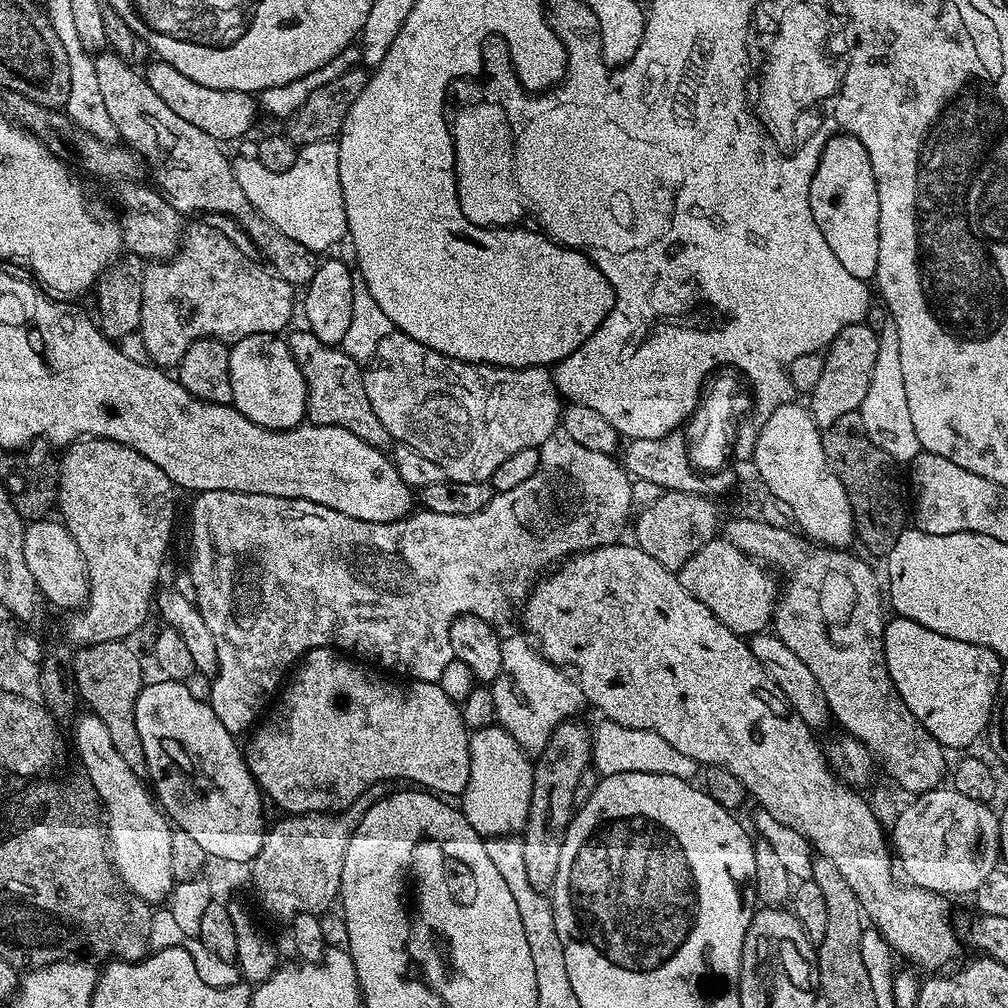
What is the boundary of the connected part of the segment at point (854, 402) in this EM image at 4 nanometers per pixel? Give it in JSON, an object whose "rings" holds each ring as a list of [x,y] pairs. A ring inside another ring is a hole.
{"rings":[[[868,322],[846,326],[823,353],[822,376],[810,393],[810,411],[817,425],[827,426],[838,422],[846,414],[855,412],[863,404],[870,387],[871,376],[878,362],[880,336]]]}

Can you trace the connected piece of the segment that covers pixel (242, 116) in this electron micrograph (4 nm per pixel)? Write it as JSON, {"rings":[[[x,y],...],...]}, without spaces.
{"rings":[[[157,59],[156,64],[147,65],[146,79],[150,90],[178,114],[178,118],[183,118],[185,122],[190,122],[190,126],[198,126],[210,138],[227,142],[236,140],[239,136],[244,136],[252,128],[252,123],[256,120],[258,104],[247,92],[238,90],[218,90],[210,86],[202,86],[202,82],[194,82],[194,78],[186,78],[182,70],[174,70],[165,60]]]}

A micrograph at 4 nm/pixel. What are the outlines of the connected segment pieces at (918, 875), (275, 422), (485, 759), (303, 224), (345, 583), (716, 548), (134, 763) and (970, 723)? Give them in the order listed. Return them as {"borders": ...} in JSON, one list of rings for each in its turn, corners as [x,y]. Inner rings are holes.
{"borders":[[[[951,786],[917,795],[890,828],[890,844],[902,876],[904,871],[903,879],[920,890],[945,898],[975,894],[986,876],[998,868],[1001,857],[999,815],[988,807],[985,801],[969,798]]],[[[270,332],[250,334],[231,345],[228,357],[232,404],[243,416],[258,426],[277,430],[299,428],[305,423],[308,391],[302,370],[298,370],[298,362],[294,362],[290,354],[287,339]]],[[[499,726],[477,728],[469,735],[470,782],[458,804],[466,822],[482,837],[523,833],[530,810],[533,761],[508,731]]],[[[335,139],[319,140],[318,142],[303,145],[297,154],[294,166],[286,172],[269,172],[257,157],[242,156],[232,160],[234,176],[238,186],[245,191],[246,198],[254,206],[256,212],[263,214],[268,221],[273,222],[287,237],[306,246],[310,251],[322,254],[347,235],[345,206],[342,202],[341,178],[338,175],[338,142]]],[[[560,434],[550,437],[545,444],[540,445],[539,449],[538,470],[534,470],[534,474],[530,474],[526,482],[514,486],[514,490],[496,492],[491,502],[476,514],[461,516],[420,510],[389,524],[362,522],[358,518],[350,518],[350,514],[330,510],[330,506],[318,506],[309,500],[274,498],[266,494],[246,494],[230,490],[210,490],[199,493],[193,499],[196,501],[192,504],[192,521],[188,524],[188,576],[192,579],[193,590],[196,591],[196,594],[194,593],[196,608],[206,620],[207,629],[213,634],[217,647],[217,672],[211,677],[210,705],[226,730],[233,734],[244,731],[247,733],[261,719],[262,713],[269,707],[270,701],[277,695],[281,685],[285,683],[293,665],[311,648],[334,648],[353,657],[365,656],[369,660],[367,661],[369,665],[387,670],[409,681],[439,682],[442,678],[442,670],[453,659],[450,648],[450,626],[458,616],[477,615],[478,618],[484,619],[493,626],[501,626],[500,624],[506,623],[515,612],[517,615],[518,609],[528,599],[529,592],[532,591],[541,574],[547,573],[553,566],[559,565],[578,552],[617,543],[623,537],[620,535],[623,534],[624,527],[627,524],[629,527],[630,517],[634,512],[633,481],[621,461],[606,454],[598,454],[594,450],[586,450],[578,446],[578,442]],[[592,512],[596,512],[596,520],[600,520],[600,528],[588,528],[588,516],[592,516]]],[[[717,538],[702,546],[698,554],[680,567],[678,575],[684,589],[730,631],[751,638],[773,623],[778,599],[777,577],[775,580],[765,565],[738,550],[729,540]]],[[[111,640],[77,647],[72,658],[72,673],[83,707],[85,704],[88,707],[85,709],[91,715],[102,718],[102,723],[106,725],[114,747],[118,749],[118,754],[122,754],[126,766],[140,774],[145,771],[145,764],[142,741],[135,722],[135,702],[138,701],[140,689],[146,683],[146,677],[144,668],[130,645],[131,643],[123,640]]],[[[896,616],[889,619],[884,625],[884,653],[892,685],[898,690],[902,702],[906,702],[910,714],[914,714],[914,718],[918,718],[918,722],[922,722],[922,726],[939,744],[943,744],[945,749],[952,750],[952,748],[964,748],[967,744],[974,743],[979,736],[981,739],[982,733],[992,719],[992,709],[996,706],[996,691],[1000,685],[1002,660],[1001,657],[994,654],[994,650],[990,650],[986,646],[974,646],[974,642],[958,642],[958,638],[946,638],[946,634],[934,634],[934,630],[926,630],[926,626],[922,626],[918,622],[907,620],[904,616]]]]}

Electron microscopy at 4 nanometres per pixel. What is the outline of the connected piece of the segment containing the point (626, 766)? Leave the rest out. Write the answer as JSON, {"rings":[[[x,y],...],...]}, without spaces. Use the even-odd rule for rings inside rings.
{"rings":[[[601,719],[600,725],[594,728],[591,737],[591,767],[600,771],[601,777],[622,774],[623,772],[653,772],[654,774],[670,774],[674,778],[691,781],[692,775],[698,772],[695,760],[690,759],[679,750],[674,750],[666,738],[650,730],[638,730],[630,726],[622,726],[613,720]]]}

